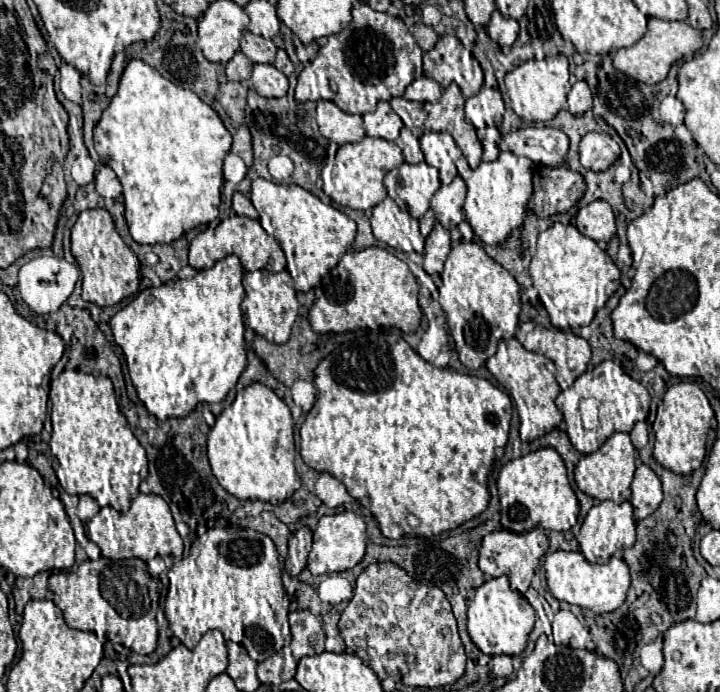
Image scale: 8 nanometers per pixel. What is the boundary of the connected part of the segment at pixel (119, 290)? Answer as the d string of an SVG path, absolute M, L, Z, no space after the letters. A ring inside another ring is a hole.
M106 209L82 211L72 227L72 255L82 271L82 299L100 307L120 303L140 287L140 261L122 241Z

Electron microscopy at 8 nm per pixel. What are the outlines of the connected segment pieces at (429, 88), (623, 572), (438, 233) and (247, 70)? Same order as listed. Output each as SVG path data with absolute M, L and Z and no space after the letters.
M426 75L420 77L420 79L416 79L416 81L412 81L406 87L406 93L404 93L406 99L420 101L420 103L424 103L424 101L434 103L434 101L440 99L440 95L442 95L442 87L436 81L432 81L430 77L426 77Z
M556 551L546 555L544 571L548 581L548 591L558 601L566 601L566 603L590 609L594 613L608 613L618 609L624 603L626 591L630 587L628 565L618 557L612 557L604 565L596 565L586 561L586 557L580 551Z
M436 223L432 233L426 237L426 249L424 249L424 271L428 275L442 273L444 261L450 253L450 233Z
M236 51L236 55L226 63L226 77L230 81L244 81L250 79L252 73L252 61L248 61L248 57L244 57L242 51Z

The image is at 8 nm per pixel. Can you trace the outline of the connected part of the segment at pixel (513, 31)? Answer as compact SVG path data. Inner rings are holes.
M494 11L486 31L488 31L490 39L496 41L498 45L512 45L518 37L518 21L510 19L510 17L502 17L500 11Z

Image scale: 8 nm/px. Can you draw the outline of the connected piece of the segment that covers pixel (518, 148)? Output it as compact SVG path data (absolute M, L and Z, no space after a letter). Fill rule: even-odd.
M524 127L512 131L500 141L500 151L512 151L514 155L524 155L536 165L560 167L568 153L568 135L554 127Z

